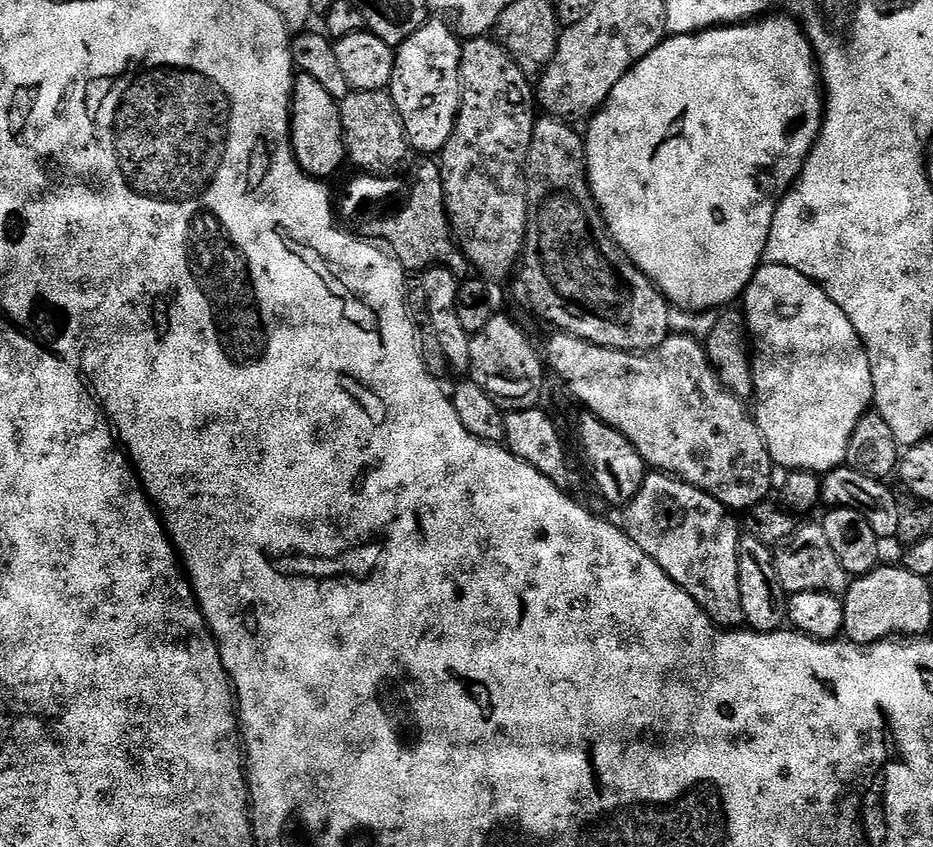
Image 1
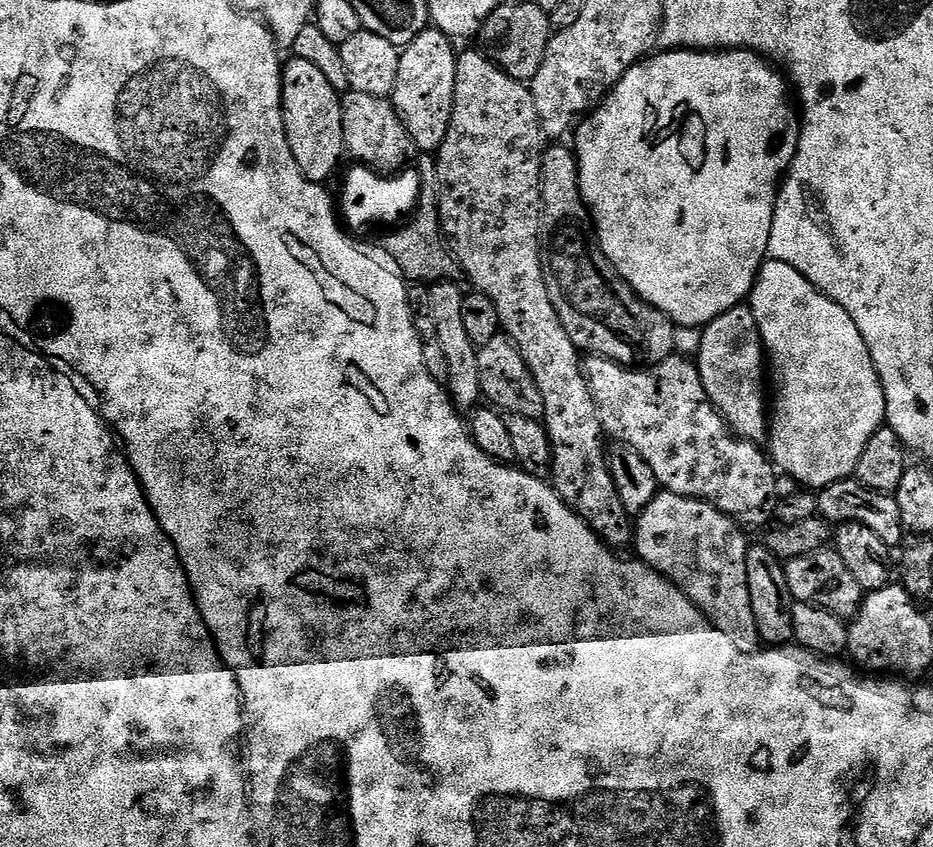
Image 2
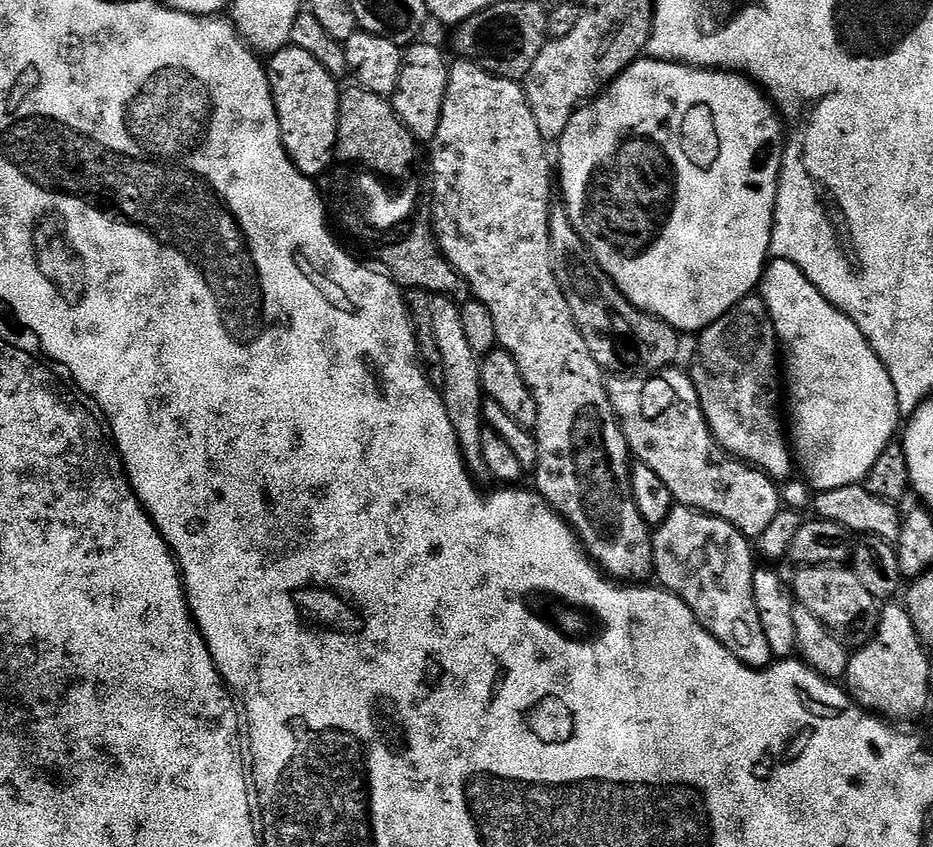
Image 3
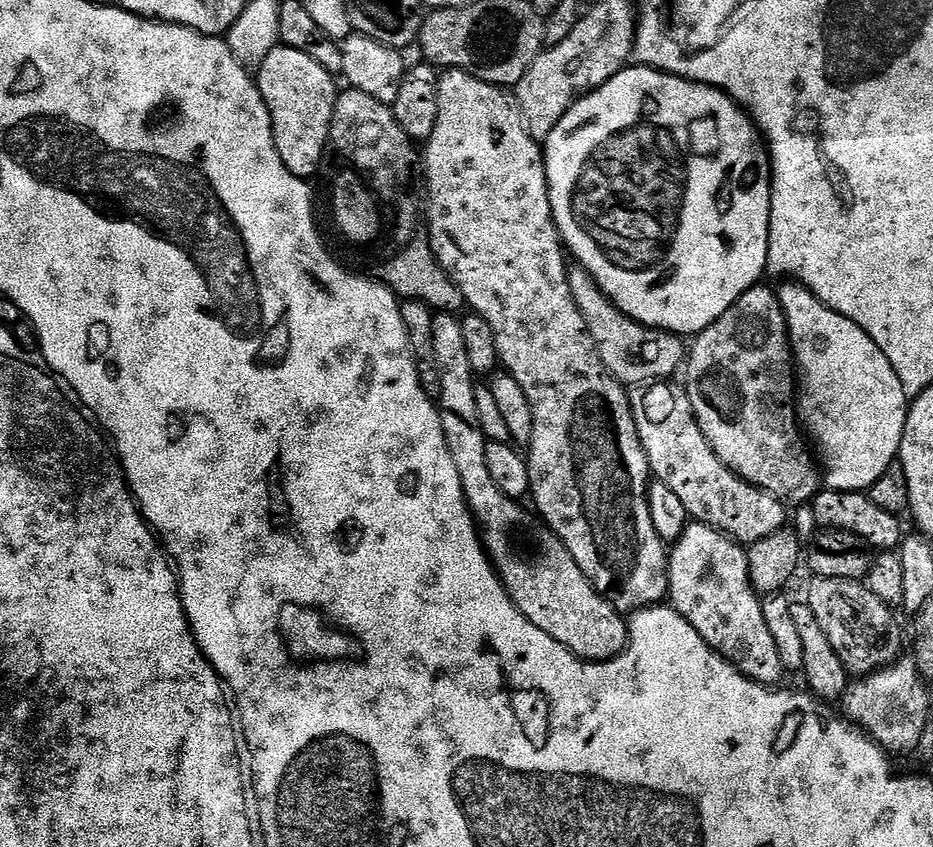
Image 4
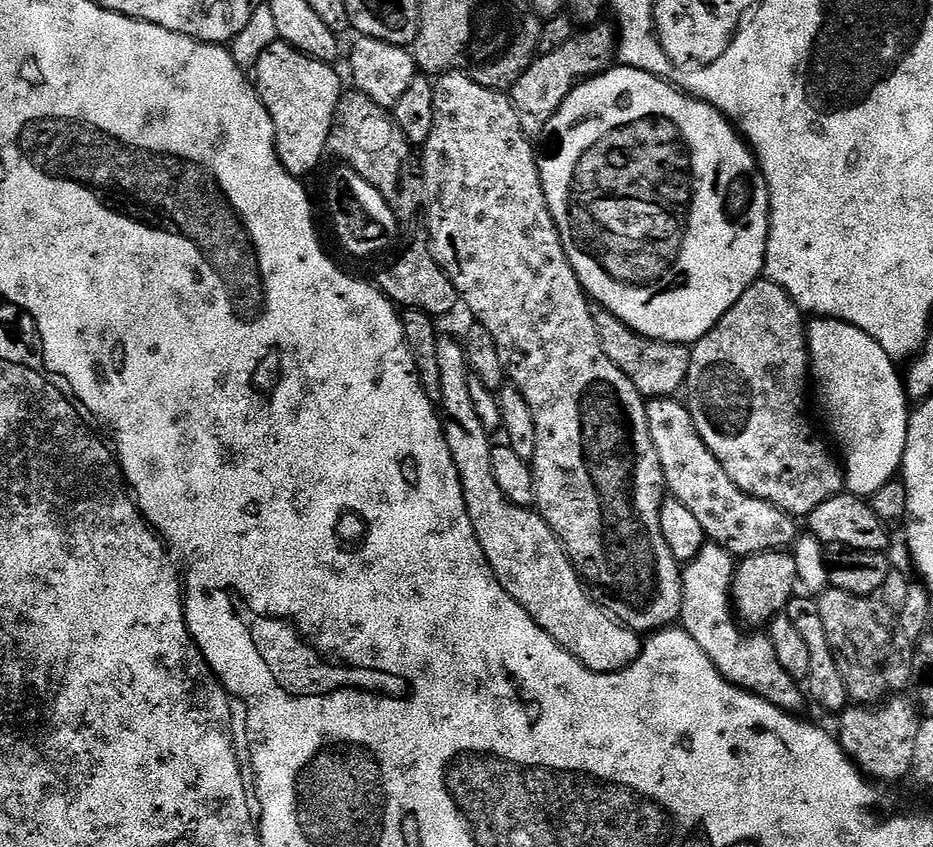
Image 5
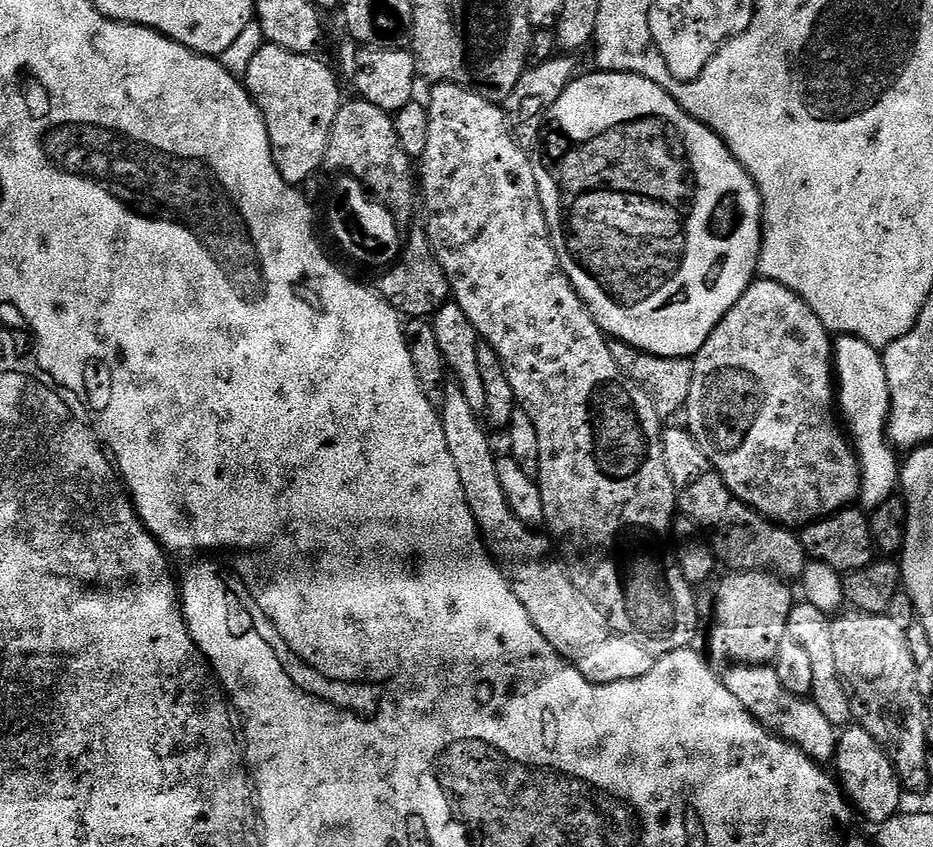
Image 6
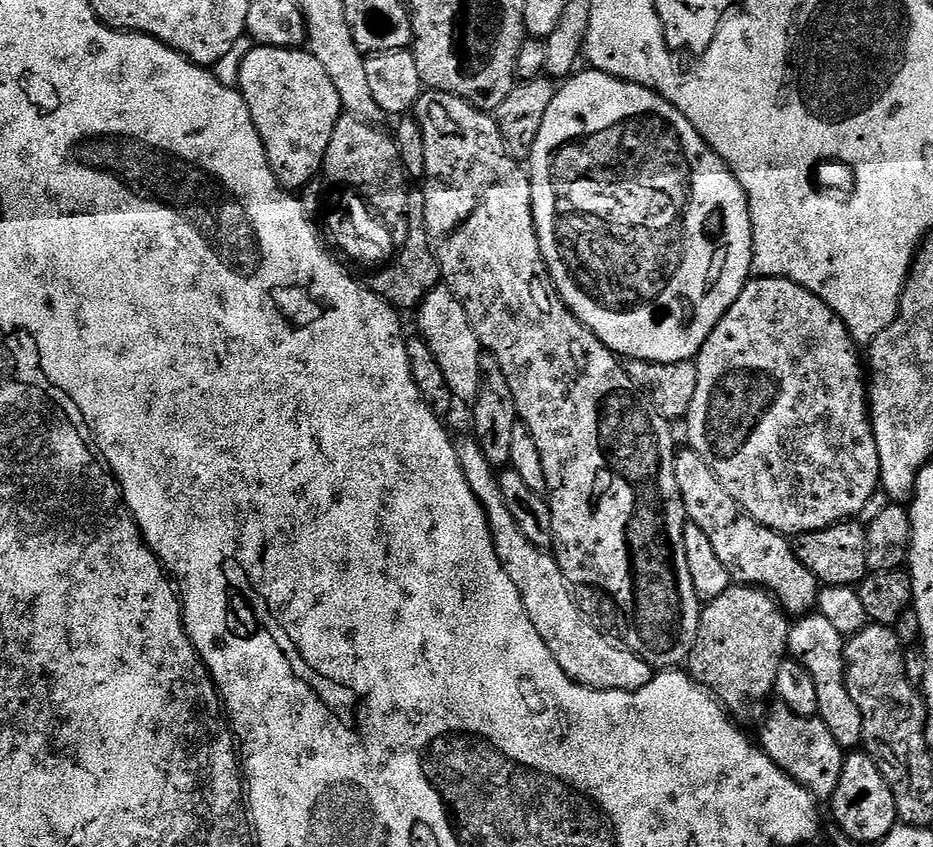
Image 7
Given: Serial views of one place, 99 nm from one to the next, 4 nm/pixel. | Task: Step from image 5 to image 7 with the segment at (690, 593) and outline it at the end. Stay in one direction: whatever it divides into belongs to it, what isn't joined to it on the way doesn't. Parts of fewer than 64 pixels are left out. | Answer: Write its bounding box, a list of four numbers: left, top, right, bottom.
[759,702,845,801]

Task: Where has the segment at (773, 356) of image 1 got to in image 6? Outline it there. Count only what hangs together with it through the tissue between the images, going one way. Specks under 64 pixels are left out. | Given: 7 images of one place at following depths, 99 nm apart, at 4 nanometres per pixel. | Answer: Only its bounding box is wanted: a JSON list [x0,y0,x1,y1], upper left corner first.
[834,336,902,514]

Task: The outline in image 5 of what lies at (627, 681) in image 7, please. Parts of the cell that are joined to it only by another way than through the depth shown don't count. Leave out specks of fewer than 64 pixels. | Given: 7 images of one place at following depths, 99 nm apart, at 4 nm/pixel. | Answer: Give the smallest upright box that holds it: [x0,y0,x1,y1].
[438,334,641,672]

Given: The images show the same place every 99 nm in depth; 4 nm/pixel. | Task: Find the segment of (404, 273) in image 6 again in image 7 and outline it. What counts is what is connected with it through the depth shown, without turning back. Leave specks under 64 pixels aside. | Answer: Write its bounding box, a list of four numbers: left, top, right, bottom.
[370,190,441,313]

